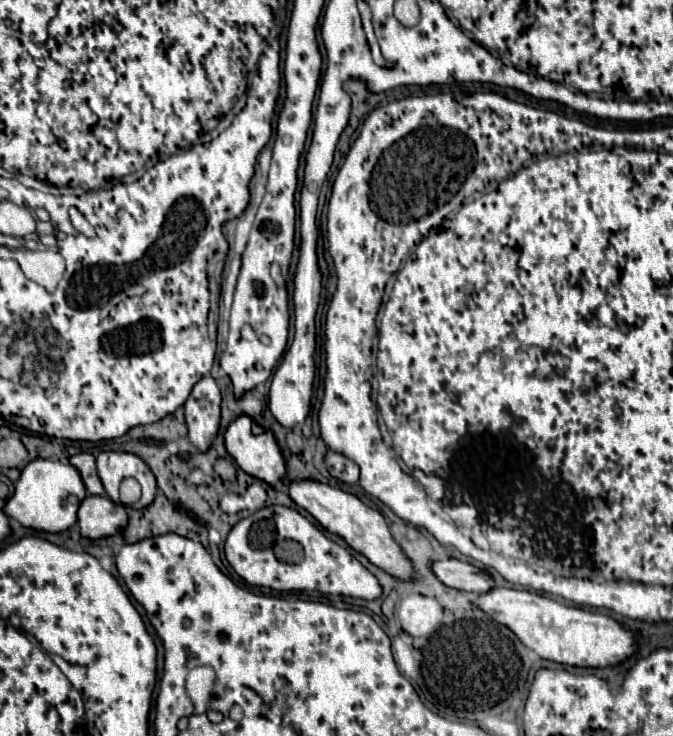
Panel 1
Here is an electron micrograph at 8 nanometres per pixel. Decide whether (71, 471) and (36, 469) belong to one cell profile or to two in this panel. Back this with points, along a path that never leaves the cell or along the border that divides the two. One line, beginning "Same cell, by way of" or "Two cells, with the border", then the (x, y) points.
Same cell, by way of (54, 470)

